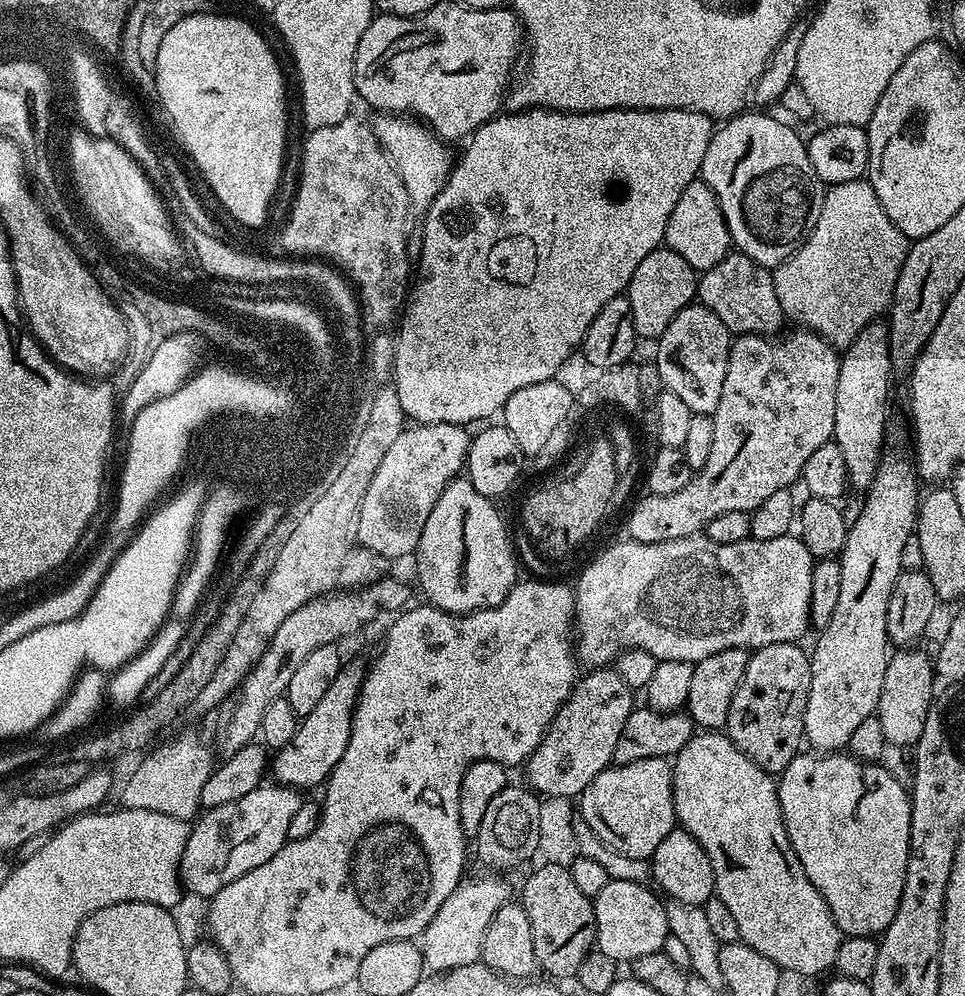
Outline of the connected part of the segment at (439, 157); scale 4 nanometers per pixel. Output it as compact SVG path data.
M382 114L378 118L374 122L375 134L400 172L409 201L420 210L427 209L452 172L454 156L448 153L449 145L419 119L404 114Z

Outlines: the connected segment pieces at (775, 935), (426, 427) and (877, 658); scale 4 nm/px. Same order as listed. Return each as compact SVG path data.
M704 730L699 734L693 734L690 742L686 742L686 746L682 746L682 750L676 753L672 764L674 810L679 827L687 830L694 838L698 838L702 850L706 850L706 854L710 858L710 866L714 866L715 895L720 896L722 902L726 902L726 907L733 912L734 919L738 922L740 940L753 947L759 954L765 955L779 969L797 971L799 974L816 978L820 976L819 972L824 972L827 968L831 969L835 965L842 933L834 922L834 914L830 914L830 906L826 906L822 894L818 894L818 890L810 882L810 878L806 878L806 870L802 870L802 862L786 834L780 799L776 793L777 787L777 781L769 773L763 772L754 762L750 762L750 758L746 758L746 754L742 754L742 750L738 750L738 746L734 746L734 742L728 739L727 735L716 730Z
M418 424L405 427L382 458L366 498L362 498L356 519L356 538L372 552L385 558L411 557L422 538L422 526L434 510L434 502L451 480L465 471L468 447L472 441L469 429L462 424Z
M885 455L876 467L874 482L863 493L864 505L860 513L848 526L848 537L844 548L838 553L842 570L842 594L838 594L838 607L834 610L834 618L825 628L819 629L816 649L811 649L812 681L810 682L810 698L806 702L804 715L804 739L820 754L839 752L847 749L850 734L854 729L866 722L866 718L875 713L878 698L882 694L882 678L886 678L886 666L890 655L890 641L886 614L890 606L890 594L894 590L894 582L900 577L902 562L902 546L906 538L916 530L916 513L921 497L916 496L918 472L911 459L903 460L900 456Z

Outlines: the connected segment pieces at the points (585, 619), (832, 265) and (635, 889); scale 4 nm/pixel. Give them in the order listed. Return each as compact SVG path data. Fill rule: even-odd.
M697 534L686 538L674 538L670 542L638 542L631 538L624 538L621 544L612 544L593 564L584 568L580 581L574 584L576 598L576 614L574 617L574 651L579 663L584 666L604 666L615 661L622 650L641 648L646 650L657 662L673 660L674 662L690 662L696 664L702 658L710 658L710 654L718 654L718 650L742 648L755 650L771 644L791 644L799 641L804 631L809 631L810 621L810 578L814 558L810 550L804 545L799 535L789 534L782 538L769 540L746 539L742 542L714 542L707 534Z
M867 179L831 185L824 193L822 214L812 233L772 272L785 317L800 320L796 322L823 336L837 349L847 348L865 326L887 313L909 247L908 237L886 218L886 210L882 210L882 202L878 202L878 194L874 194L874 186Z
M609 880L602 894L595 896L594 903L595 947L599 952L617 962L631 962L642 958L642 954L654 954L663 949L670 934L668 910L665 901L648 884L640 884L637 880Z

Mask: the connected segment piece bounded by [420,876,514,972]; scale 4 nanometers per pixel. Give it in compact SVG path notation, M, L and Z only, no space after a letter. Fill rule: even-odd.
M496 878L461 879L460 884L451 891L450 897L442 902L438 913L431 919L420 938L422 954L429 971L437 972L454 969L462 965L475 964L479 961L481 944L485 931L494 914L514 896L511 886Z

